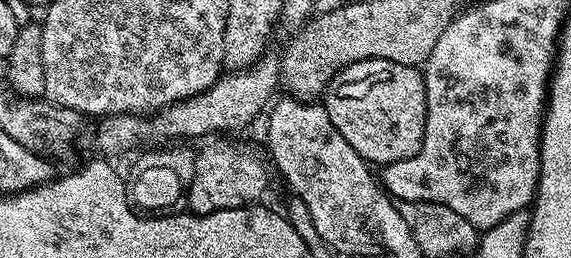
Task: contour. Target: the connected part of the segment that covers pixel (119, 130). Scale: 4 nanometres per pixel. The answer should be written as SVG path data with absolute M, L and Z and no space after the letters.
M271 53L264 54L263 58L258 59L251 67L246 67L244 71L220 74L218 81L208 89L202 91L200 95L194 95L188 99L183 99L179 103L174 103L168 107L163 107L154 113L144 113L141 115L109 115L98 120L95 127L95 147L100 151L100 156L123 155L126 151L131 151L134 147L142 148L144 145L151 145L157 139L159 141L191 141L198 135L211 135L214 131L239 131L242 127L247 127L259 114L264 114L265 108L272 102L271 94L275 87L280 86L279 81L279 59L271 56Z

